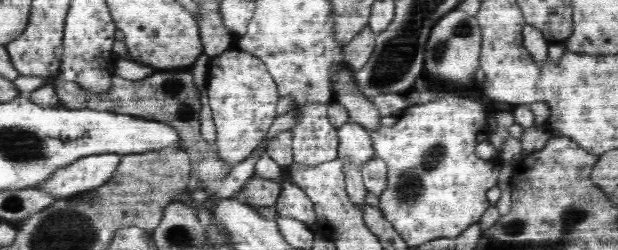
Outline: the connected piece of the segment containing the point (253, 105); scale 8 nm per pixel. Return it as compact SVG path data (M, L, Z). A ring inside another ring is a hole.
M236 46L219 54L219 57L211 57L209 60L209 76L207 76L207 98L217 129L217 154L227 163L236 163L245 160L265 138L267 130L277 112L279 93L273 77L269 74L268 68L259 58L248 52L239 50Z

